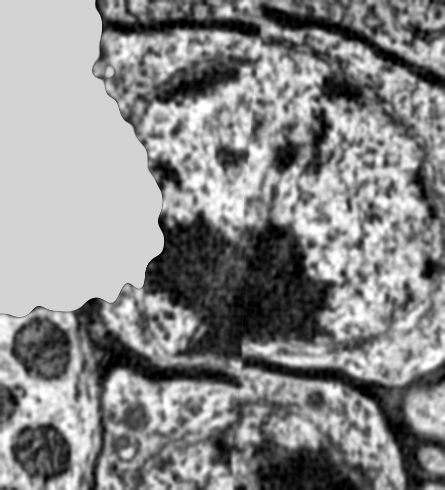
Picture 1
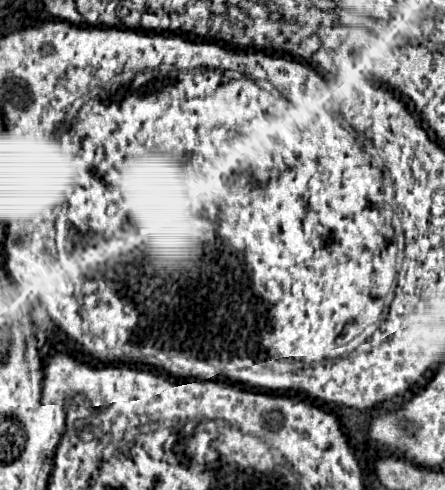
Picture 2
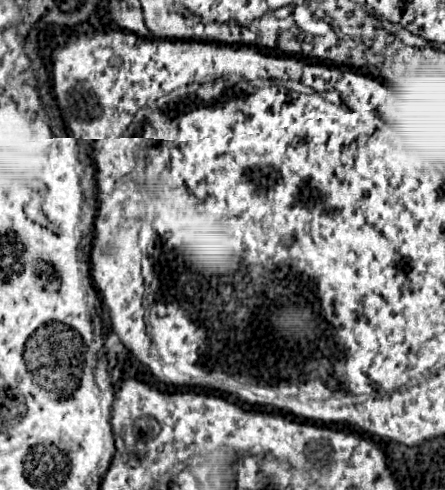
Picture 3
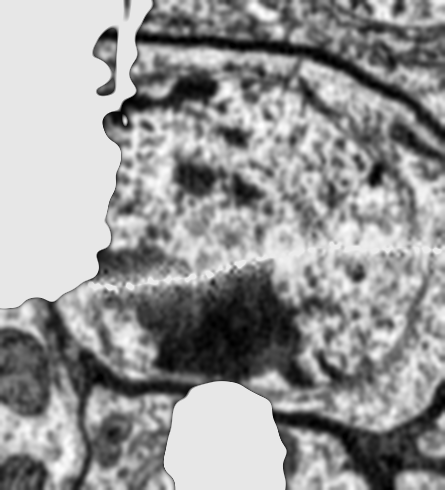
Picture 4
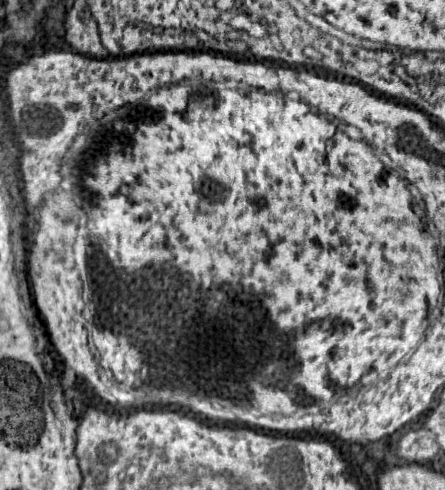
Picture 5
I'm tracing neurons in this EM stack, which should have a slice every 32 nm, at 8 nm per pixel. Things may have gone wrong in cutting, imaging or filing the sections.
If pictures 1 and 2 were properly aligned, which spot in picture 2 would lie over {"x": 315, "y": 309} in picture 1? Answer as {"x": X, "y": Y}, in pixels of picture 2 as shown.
{"x": 262, "y": 327}

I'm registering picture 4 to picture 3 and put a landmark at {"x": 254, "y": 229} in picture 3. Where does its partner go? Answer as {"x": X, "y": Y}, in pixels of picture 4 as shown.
{"x": 191, "y": 230}

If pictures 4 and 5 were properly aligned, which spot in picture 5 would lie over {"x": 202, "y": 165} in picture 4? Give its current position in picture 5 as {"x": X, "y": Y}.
{"x": 219, "y": 176}

